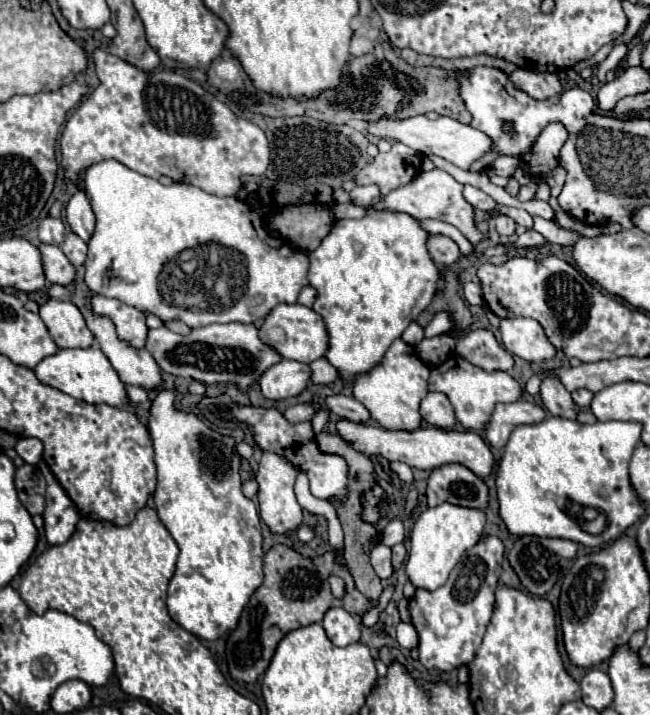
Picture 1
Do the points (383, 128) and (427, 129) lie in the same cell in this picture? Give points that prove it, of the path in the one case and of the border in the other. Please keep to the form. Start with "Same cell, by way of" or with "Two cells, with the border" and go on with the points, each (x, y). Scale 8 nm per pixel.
Same cell, by way of (405, 129)

